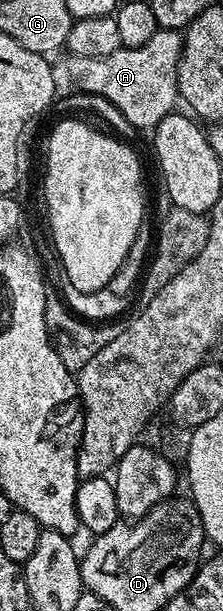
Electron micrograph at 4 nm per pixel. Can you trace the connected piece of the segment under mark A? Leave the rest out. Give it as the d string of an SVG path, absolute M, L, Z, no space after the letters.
M158 29L143 48L134 50L119 49L111 52L111 56L102 58L70 57L69 78L82 94L103 96L127 116L134 131L152 131L158 124L174 113L178 105L177 69L181 59L182 35L175 30Z

